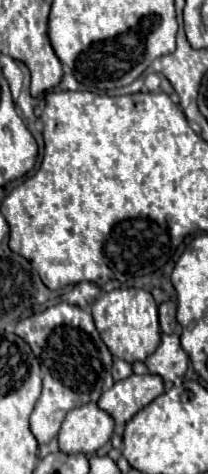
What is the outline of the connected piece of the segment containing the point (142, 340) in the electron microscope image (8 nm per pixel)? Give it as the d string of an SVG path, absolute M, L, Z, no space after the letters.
M131 287L101 293L93 303L93 321L113 357L119 357L127 363L145 361L159 347L161 329L157 317L157 303L145 289Z

